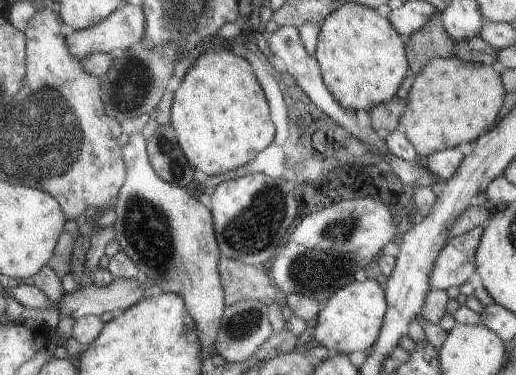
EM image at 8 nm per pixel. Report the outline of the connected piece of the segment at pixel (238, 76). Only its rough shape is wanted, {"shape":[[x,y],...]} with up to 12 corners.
{"shape":[[217,40],[177,88],[172,126],[209,179],[276,127],[246,59]]}

